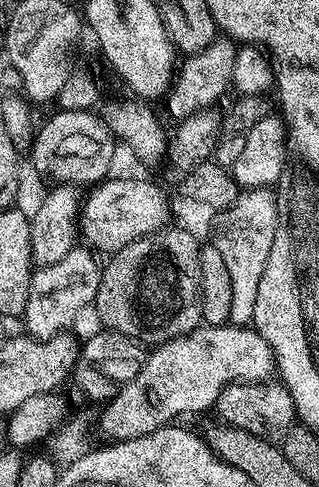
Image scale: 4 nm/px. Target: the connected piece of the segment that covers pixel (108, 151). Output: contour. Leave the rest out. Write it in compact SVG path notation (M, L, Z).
M57 110L44 124L39 124L30 144L32 167L56 185L95 185L109 174L116 155L117 140L103 118L92 111Z

